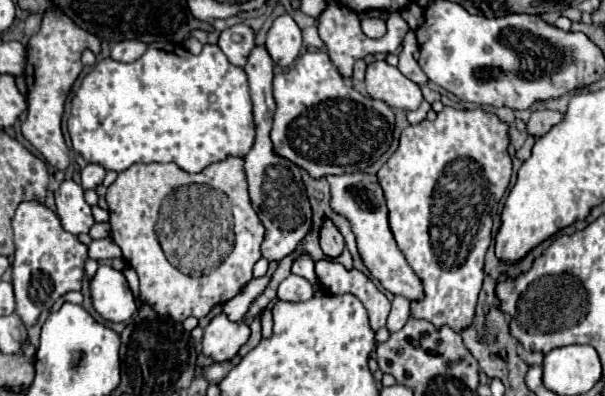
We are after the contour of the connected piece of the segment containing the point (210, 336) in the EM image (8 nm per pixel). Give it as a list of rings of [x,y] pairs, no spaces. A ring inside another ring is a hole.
[[[218,314],[204,330],[202,354],[214,362],[226,362],[238,354],[248,336],[250,328],[244,322],[230,322],[224,314]]]

